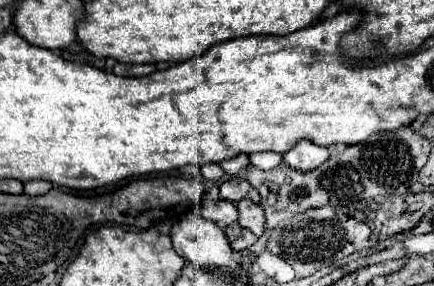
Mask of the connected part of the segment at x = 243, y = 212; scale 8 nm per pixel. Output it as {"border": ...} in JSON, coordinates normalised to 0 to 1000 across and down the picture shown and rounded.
{"border":[[[548,699],[548,783],[553,797],[576,804],[585,825],[604,825],[608,811],[608,734],[599,713],[585,713],[576,699]]]}

